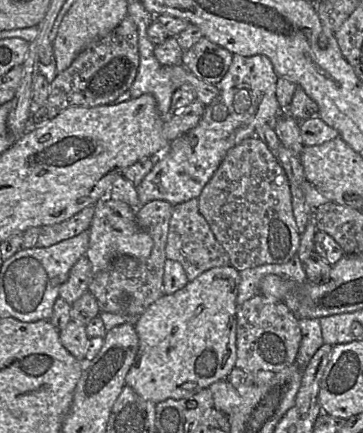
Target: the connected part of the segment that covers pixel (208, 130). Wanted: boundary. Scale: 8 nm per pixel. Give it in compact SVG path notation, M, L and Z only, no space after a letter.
M233 54L231 65L216 84L218 96L205 106L198 124L173 142L157 156L150 172L136 186L139 205L152 200L165 200L172 206L198 198L220 166L227 152L244 139L255 136L258 127L275 122L282 114L276 96L279 76L271 60L263 54Z

